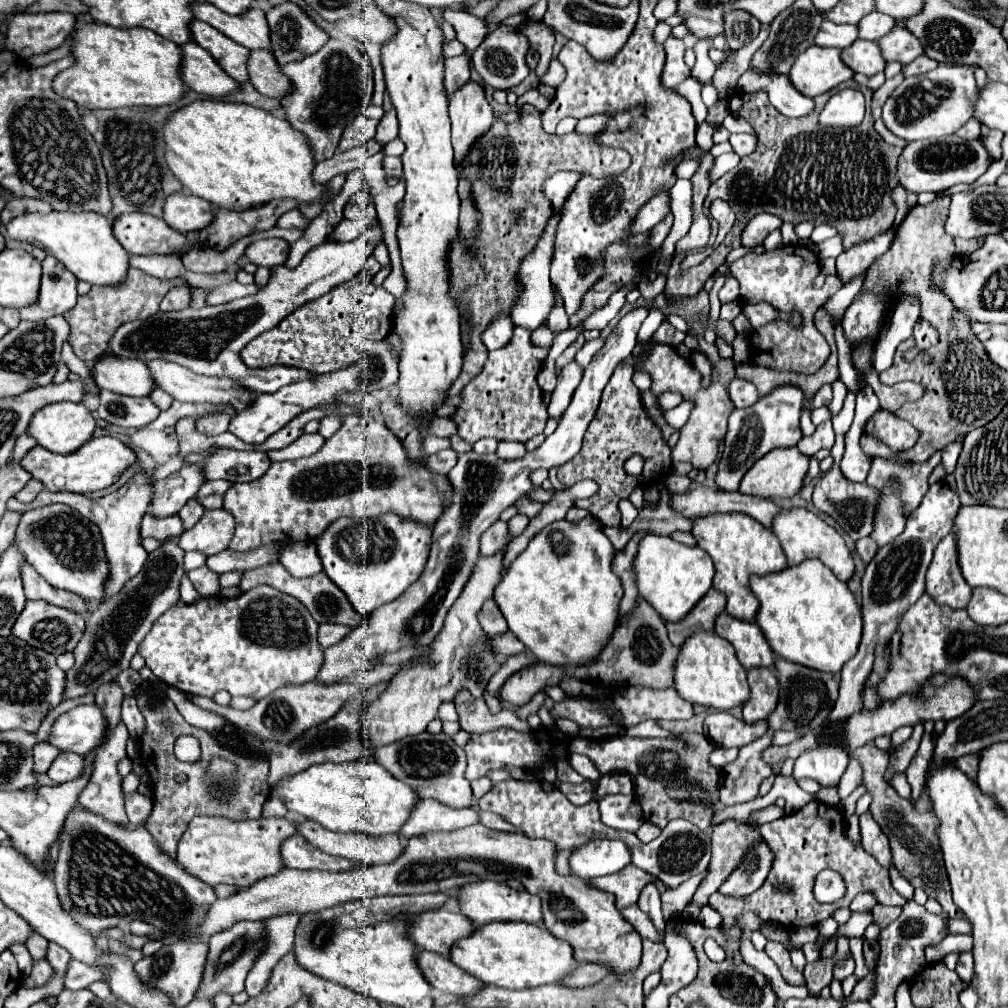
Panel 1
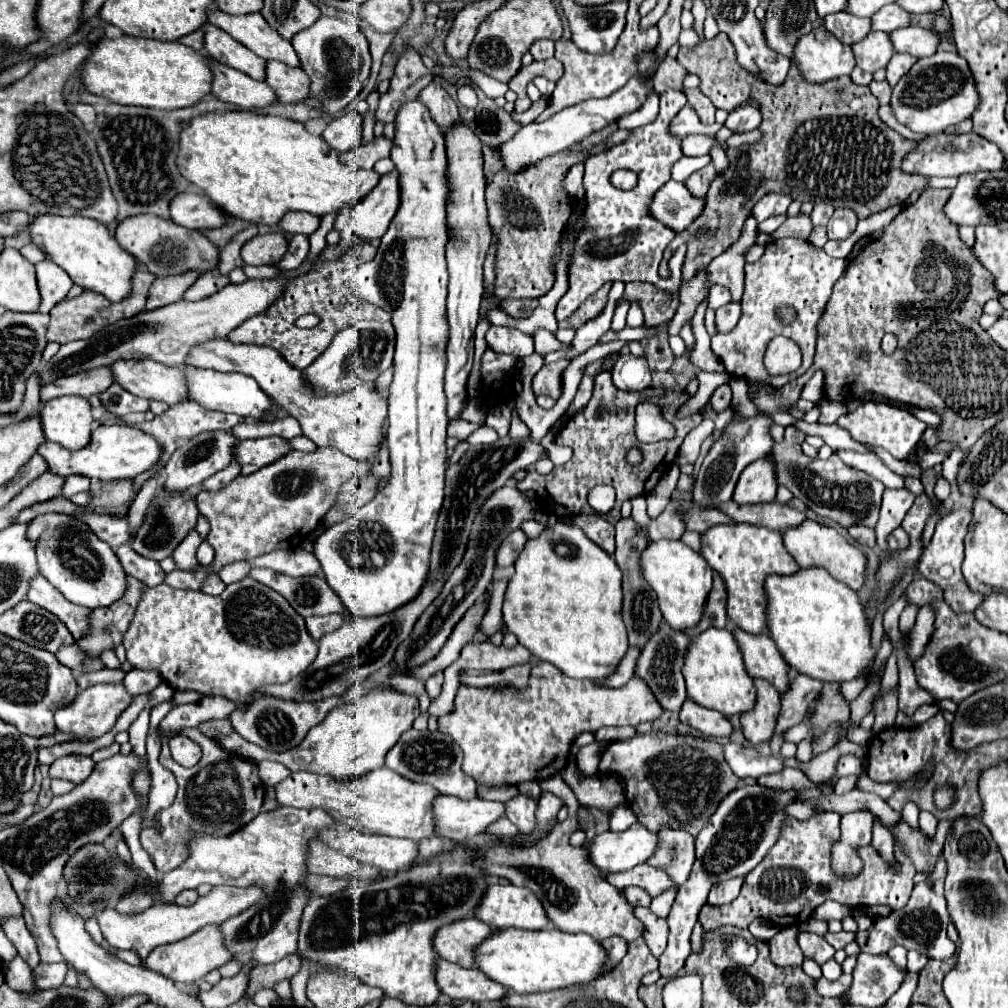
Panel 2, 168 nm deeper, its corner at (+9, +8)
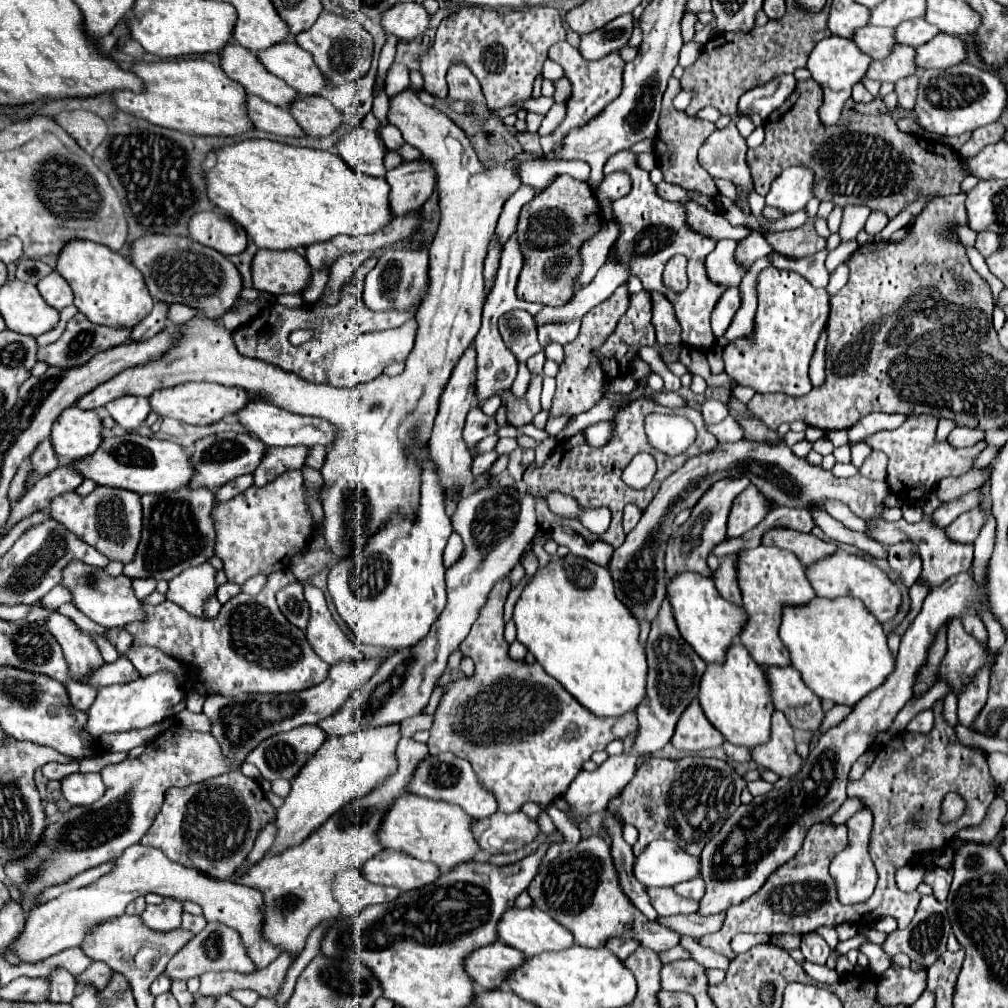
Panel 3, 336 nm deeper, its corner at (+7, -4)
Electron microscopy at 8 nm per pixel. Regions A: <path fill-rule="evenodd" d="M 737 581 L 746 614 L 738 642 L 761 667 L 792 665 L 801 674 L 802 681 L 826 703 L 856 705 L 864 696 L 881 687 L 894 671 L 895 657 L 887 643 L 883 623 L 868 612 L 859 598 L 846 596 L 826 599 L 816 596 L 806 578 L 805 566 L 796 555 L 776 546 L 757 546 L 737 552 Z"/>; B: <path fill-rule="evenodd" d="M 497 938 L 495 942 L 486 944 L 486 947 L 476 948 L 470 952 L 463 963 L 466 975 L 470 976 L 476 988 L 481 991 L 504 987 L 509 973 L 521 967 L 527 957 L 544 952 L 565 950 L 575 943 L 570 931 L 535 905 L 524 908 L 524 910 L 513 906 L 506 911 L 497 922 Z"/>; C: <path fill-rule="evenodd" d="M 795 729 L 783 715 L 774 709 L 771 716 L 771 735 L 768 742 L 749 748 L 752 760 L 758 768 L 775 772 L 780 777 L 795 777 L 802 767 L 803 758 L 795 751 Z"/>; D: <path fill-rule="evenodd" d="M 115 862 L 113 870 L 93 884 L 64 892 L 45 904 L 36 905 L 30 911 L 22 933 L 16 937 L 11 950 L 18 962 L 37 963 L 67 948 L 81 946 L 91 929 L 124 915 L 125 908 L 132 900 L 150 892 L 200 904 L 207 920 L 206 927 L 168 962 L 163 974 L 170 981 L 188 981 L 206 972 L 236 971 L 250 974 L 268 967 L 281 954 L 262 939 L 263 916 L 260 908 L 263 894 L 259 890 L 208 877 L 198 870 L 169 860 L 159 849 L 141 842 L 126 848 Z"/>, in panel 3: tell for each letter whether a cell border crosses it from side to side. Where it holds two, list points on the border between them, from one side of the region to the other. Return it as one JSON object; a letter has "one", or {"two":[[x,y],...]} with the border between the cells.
{"A":{"two":[[816,596],[803,604],[785,604],[781,609],[778,634],[787,649],[791,664]]},"B":{"two":[[498,939],[515,947],[526,957]]},"C":"one","D":{"two":[[207,921],[218,921],[235,929],[255,969]]}}

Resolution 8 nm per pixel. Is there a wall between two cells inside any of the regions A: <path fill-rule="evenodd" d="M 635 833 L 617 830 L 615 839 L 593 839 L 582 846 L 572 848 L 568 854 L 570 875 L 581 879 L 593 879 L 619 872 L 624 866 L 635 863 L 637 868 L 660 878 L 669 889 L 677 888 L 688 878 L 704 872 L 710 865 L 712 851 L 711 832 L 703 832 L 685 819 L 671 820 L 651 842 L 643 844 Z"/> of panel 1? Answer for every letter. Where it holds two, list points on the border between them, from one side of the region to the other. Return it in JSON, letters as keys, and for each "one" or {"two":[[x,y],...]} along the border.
{"A":{"two":[[615,839],[620,839],[628,847],[632,862]]}}

